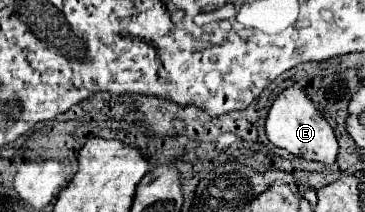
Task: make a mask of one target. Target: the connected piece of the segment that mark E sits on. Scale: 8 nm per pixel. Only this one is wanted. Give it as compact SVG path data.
M293 83L291 87L287 87L285 91L281 91L277 95L277 99L273 101L273 105L269 109L269 115L267 115L267 121L265 121L265 131L267 131L269 141L275 147L287 149L289 153L305 157L305 159L321 161L325 165L335 163L335 157L337 157L335 131L327 123L327 119L319 113L319 109L315 107L307 89L301 87L299 83Z

